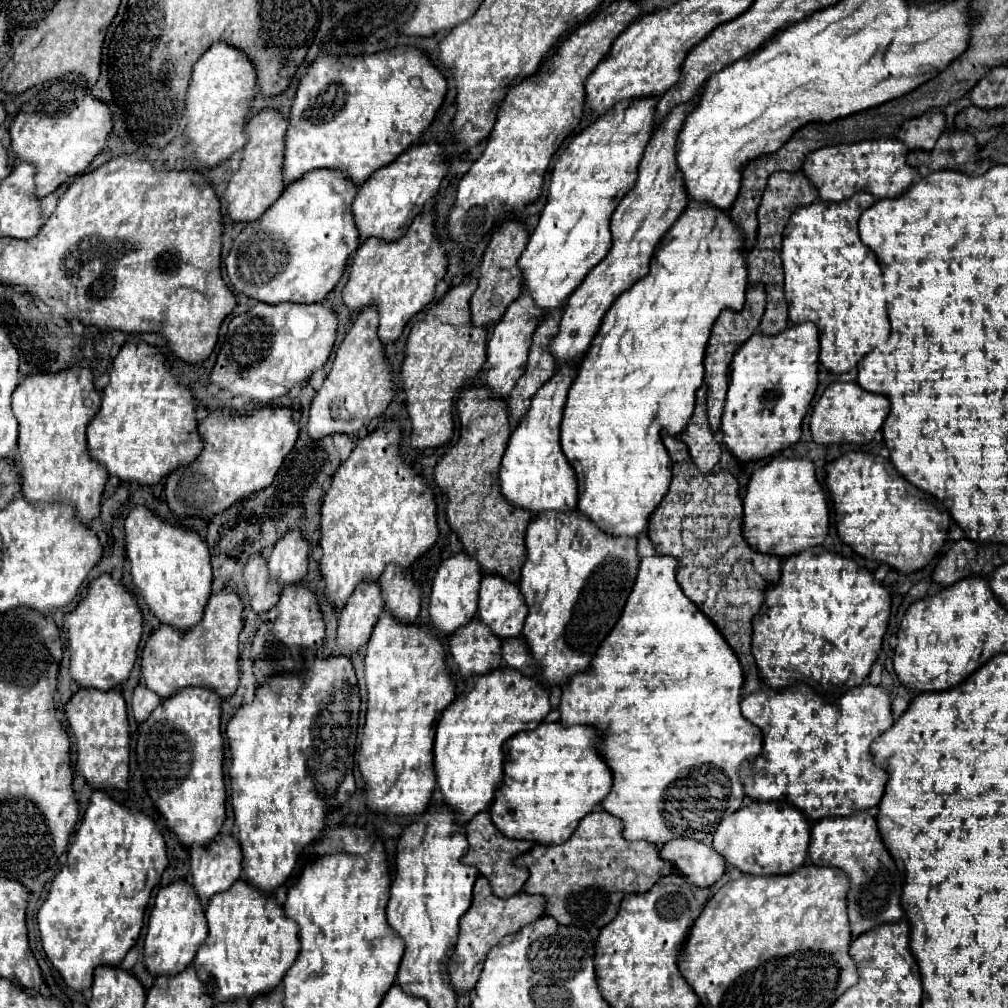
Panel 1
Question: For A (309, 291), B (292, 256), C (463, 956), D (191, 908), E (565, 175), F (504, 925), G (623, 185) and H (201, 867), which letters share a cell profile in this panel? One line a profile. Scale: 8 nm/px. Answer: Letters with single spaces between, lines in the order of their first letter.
A B
C F
D
E G
H

